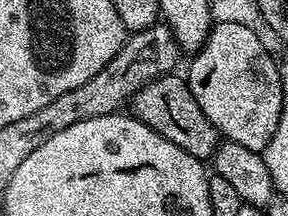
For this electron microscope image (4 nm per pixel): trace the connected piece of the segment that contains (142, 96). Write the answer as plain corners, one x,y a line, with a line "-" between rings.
175,73
165,74
142,87
132,98
130,113
132,117
142,120
142,124
154,128
158,136
166,136
170,144
178,144
178,148
190,152
190,156
201,160
211,159
222,136
216,131
214,124
206,120
206,112
198,108
198,100
194,100
187,81
183,77
176,77

